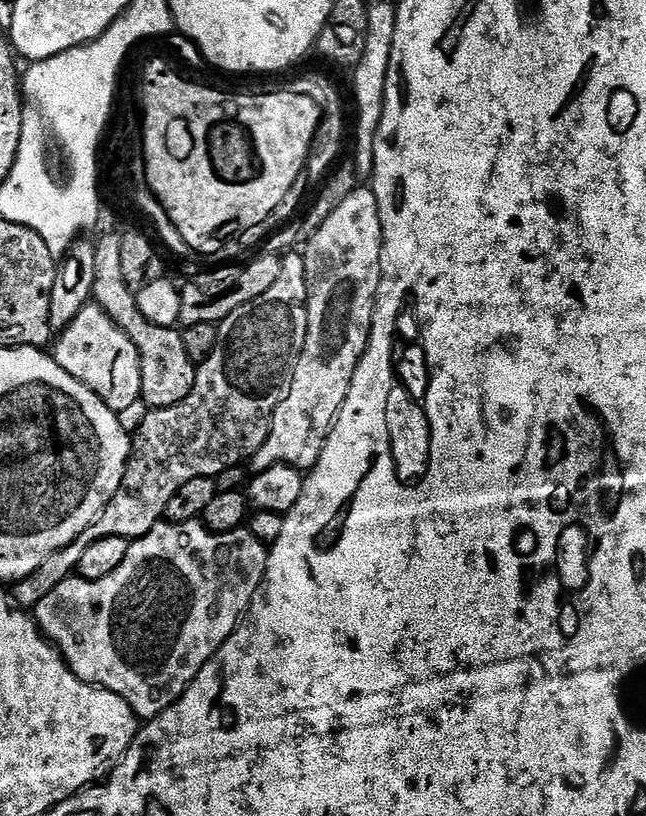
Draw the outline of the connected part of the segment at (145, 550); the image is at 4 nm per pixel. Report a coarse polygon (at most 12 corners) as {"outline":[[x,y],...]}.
{"outline":[[161,522],[34,609],[153,720],[232,637],[269,549]]}

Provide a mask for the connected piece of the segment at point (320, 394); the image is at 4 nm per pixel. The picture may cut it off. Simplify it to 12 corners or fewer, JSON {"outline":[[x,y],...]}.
{"outline":[[358,186],[303,245],[306,342],[253,473],[310,470],[368,345],[384,235]]}

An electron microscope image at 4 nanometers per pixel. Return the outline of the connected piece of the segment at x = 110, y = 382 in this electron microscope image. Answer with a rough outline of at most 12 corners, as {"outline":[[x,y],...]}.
{"outline":[[95,302],[54,358],[110,410],[142,399],[140,355]]}

